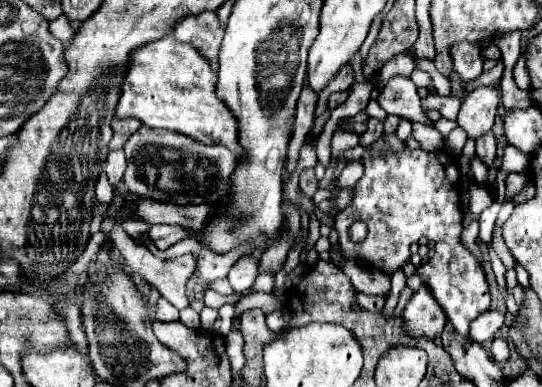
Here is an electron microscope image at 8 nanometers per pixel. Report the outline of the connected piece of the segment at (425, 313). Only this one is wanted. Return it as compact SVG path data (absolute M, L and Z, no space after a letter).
M420 285L420 289L414 293L402 317L406 321L408 333L430 337L430 339L438 337L446 325L446 315L442 315L442 307L434 303L434 295L426 291L426 285Z

